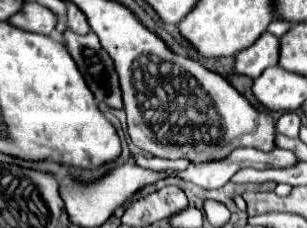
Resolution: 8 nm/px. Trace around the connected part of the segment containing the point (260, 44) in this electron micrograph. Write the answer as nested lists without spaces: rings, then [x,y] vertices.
[[[263,32],[255,44],[235,56],[235,72],[255,80],[265,68],[275,66],[277,58],[279,38],[275,38],[271,32]]]

